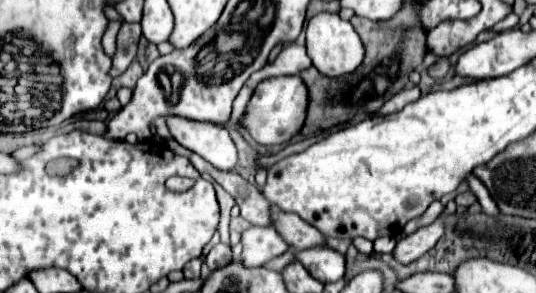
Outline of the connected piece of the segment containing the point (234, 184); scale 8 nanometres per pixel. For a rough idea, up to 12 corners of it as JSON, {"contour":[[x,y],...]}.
{"contour":[[172,138],[172,152],[192,160],[236,200],[252,226],[274,226],[272,206],[254,184],[210,162]]}

